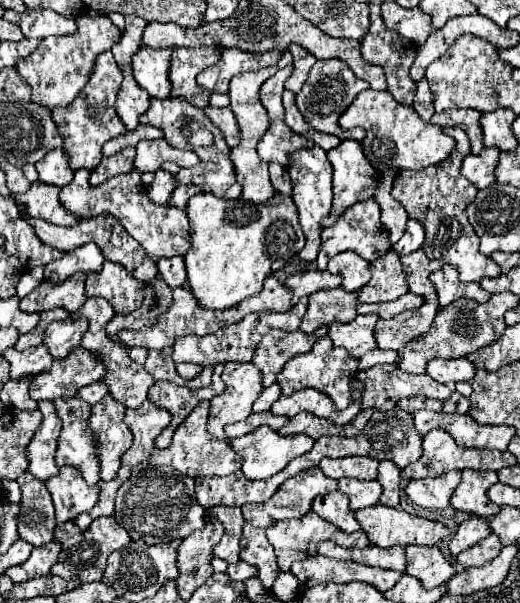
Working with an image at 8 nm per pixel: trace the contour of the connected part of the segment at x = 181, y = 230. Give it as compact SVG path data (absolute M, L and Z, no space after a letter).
M78 170L72 182L60 190L60 202L64 204L66 210L76 214L78 220L86 220L102 212L116 216L122 222L122 226L128 230L128 234L140 242L140 246L146 250L148 258L152 260L184 256L190 248L186 212L168 204L166 206L154 204L146 194L146 188L142 184L142 172L138 170L132 170L122 176L114 176L100 186L90 186L88 172Z

